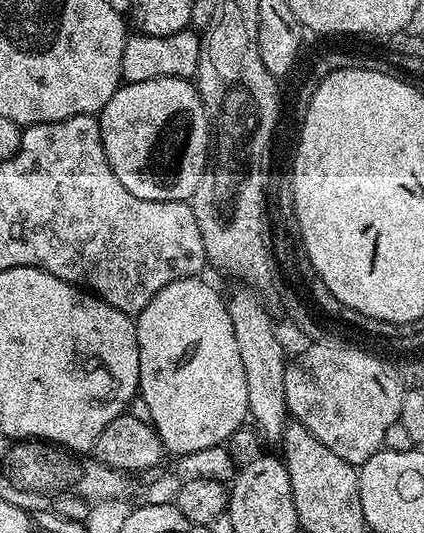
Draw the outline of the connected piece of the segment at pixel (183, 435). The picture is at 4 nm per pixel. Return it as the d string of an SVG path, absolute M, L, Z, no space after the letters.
M201 276L181 277L178 281L168 283L160 291L156 291L154 298L144 307L144 311L136 314L134 326L136 327L136 339L140 347L140 379L138 380L138 392L142 395L145 403L152 413L150 424L160 435L162 448L167 454L186 453L201 451L205 448L216 448L226 443L231 435L238 429L243 428L248 417L248 383L244 383L244 363L240 363L240 351L236 347L236 335L232 332L232 319L228 319L228 307L226 297L218 294L208 282L202 281Z

